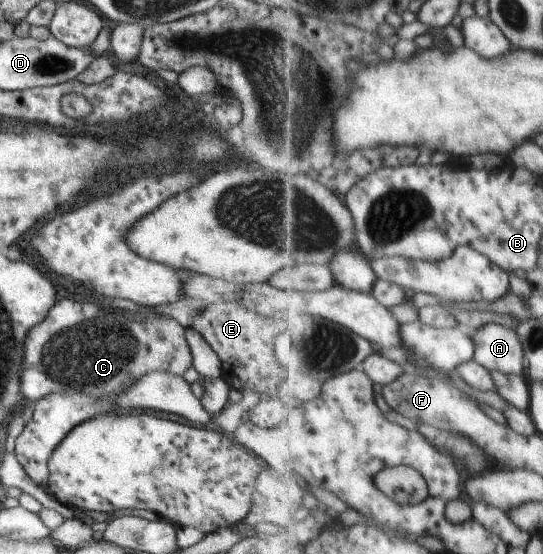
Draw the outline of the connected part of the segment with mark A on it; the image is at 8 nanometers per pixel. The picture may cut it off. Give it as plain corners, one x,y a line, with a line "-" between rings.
490,322
471,332
473,335
472,339
475,343
473,359
480,365
489,369
490,372
492,370
498,370
507,374
526,375
525,351
522,339
520,339
516,329
513,330
508,326

